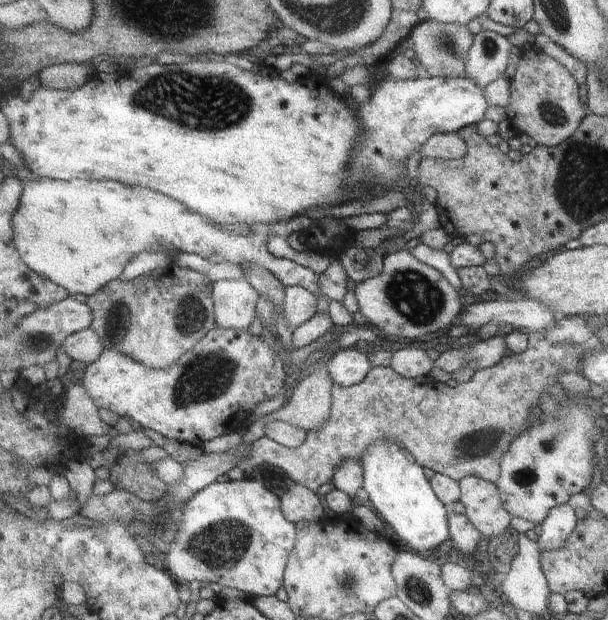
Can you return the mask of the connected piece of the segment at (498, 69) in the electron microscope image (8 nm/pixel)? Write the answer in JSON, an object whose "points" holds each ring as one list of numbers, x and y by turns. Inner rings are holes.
{"points":[[481,31,474,36,474,43,468,53,466,70,481,87,503,77,509,65,513,45,507,37,495,32]]}

